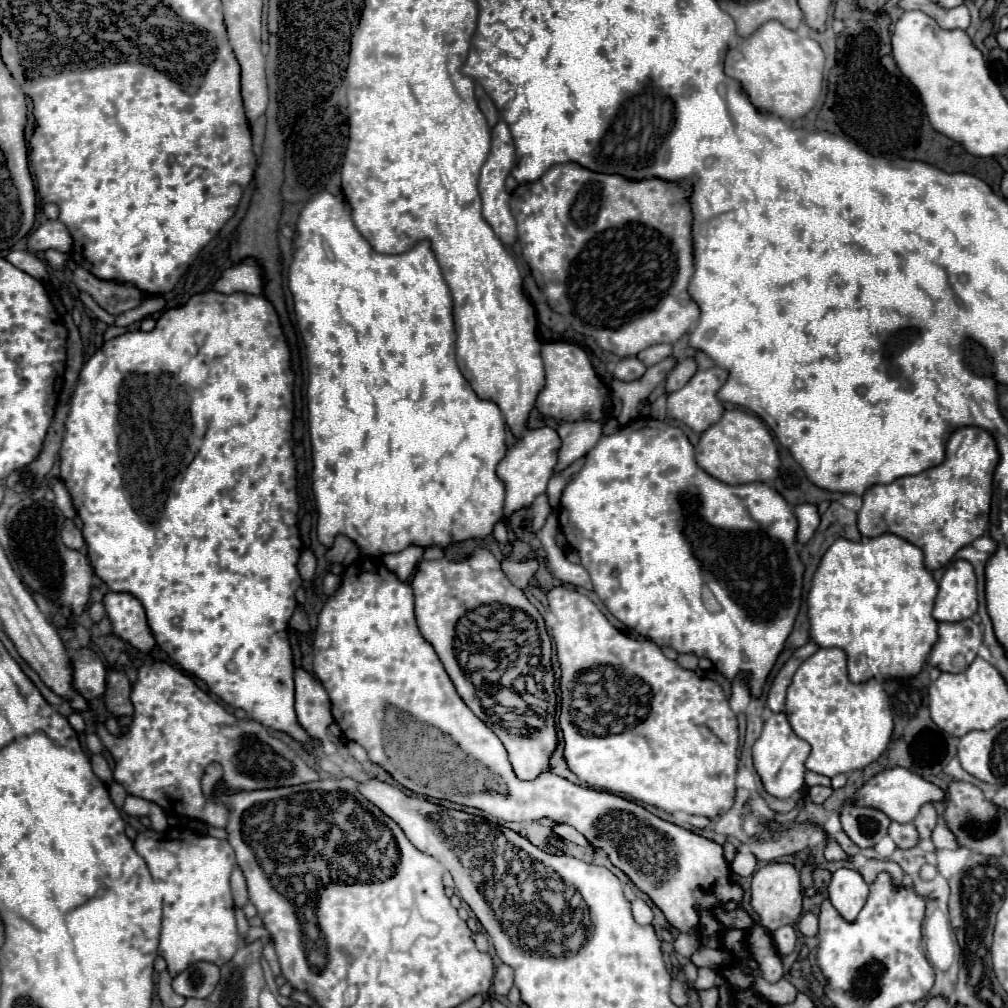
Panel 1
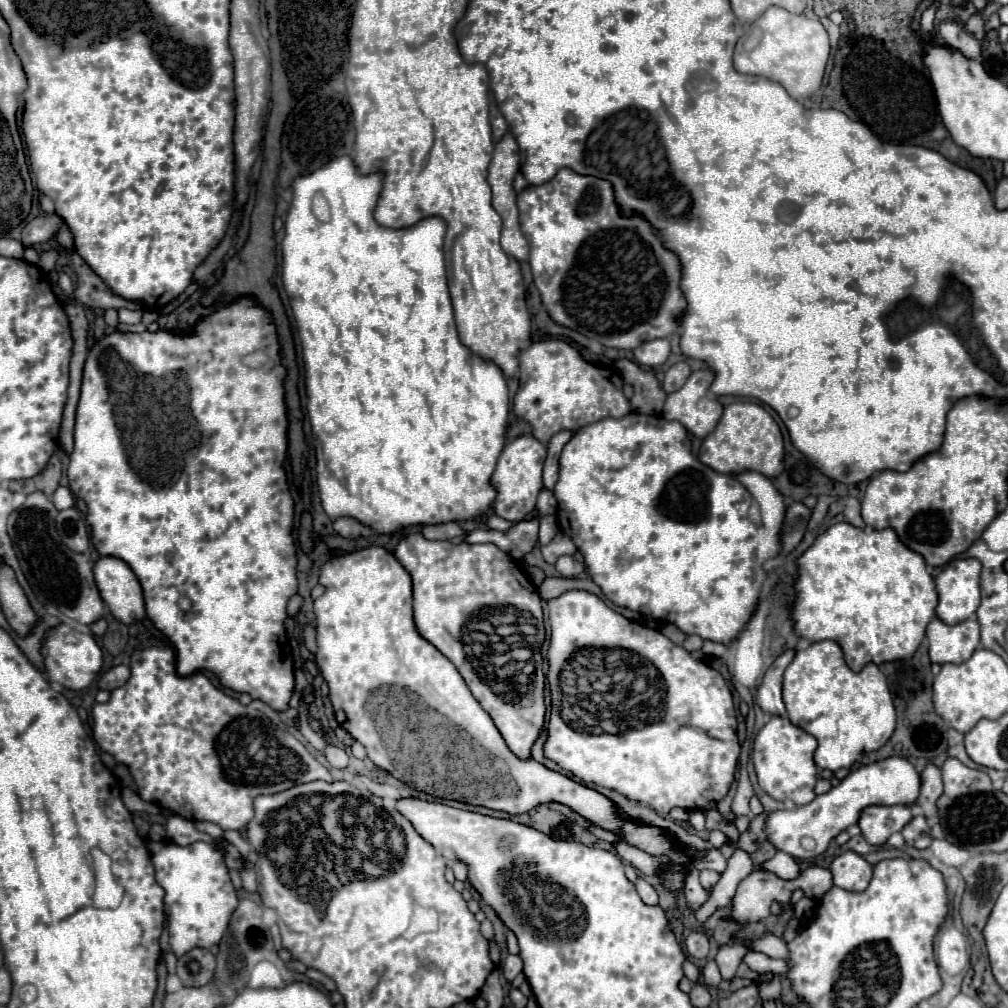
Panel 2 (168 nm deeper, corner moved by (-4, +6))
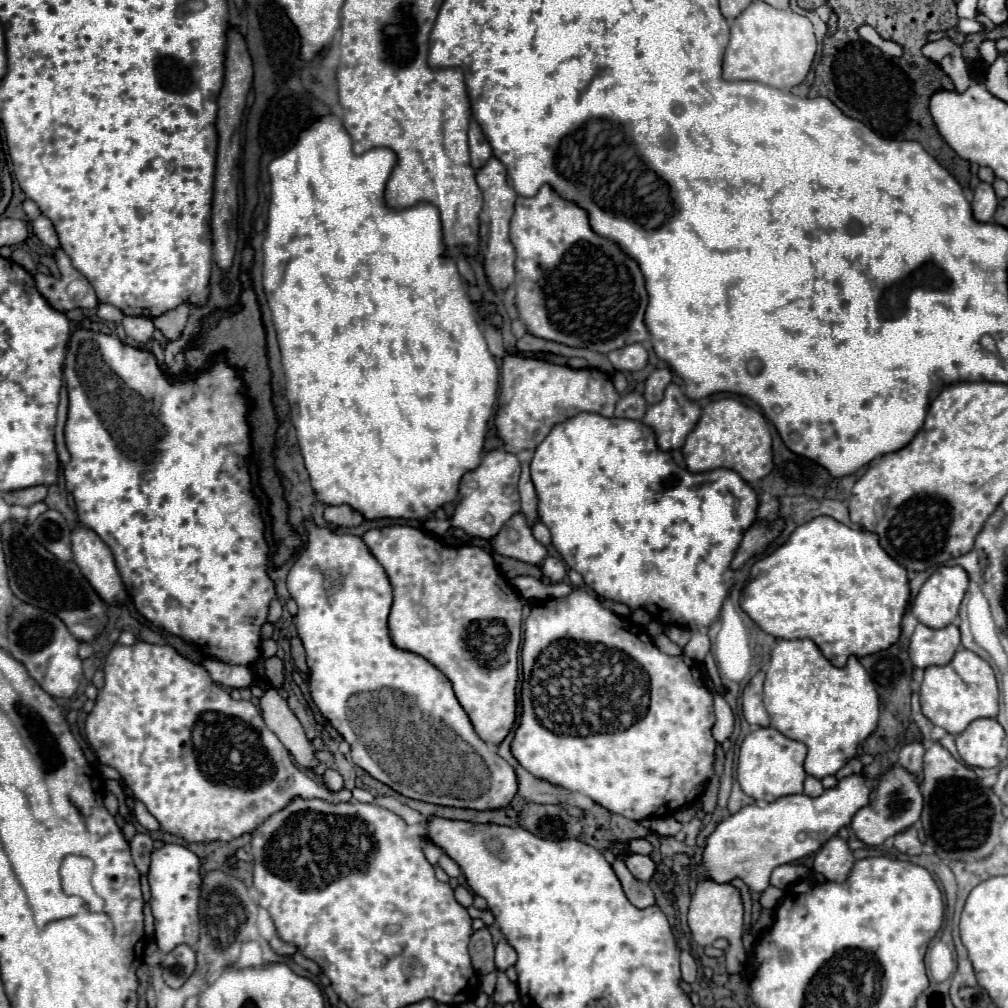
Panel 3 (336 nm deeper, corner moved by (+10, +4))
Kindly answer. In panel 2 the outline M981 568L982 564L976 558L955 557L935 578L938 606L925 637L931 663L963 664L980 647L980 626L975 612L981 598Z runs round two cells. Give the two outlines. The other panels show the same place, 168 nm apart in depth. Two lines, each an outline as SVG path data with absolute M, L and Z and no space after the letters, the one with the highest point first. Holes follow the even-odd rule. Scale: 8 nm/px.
M976 558L949 561L935 578L938 606L935 617L945 624L958 624L975 615L979 606L982 564Z
M977 615L958 624L945 624L934 617L926 630L931 663L963 664L980 647L980 626Z

